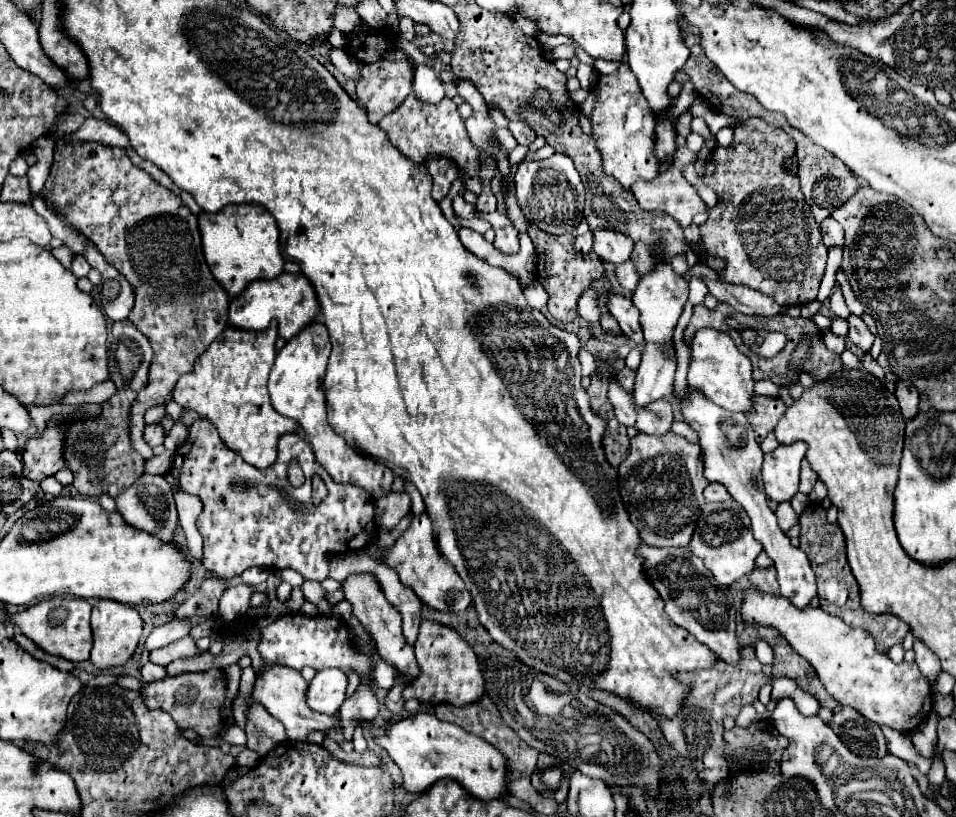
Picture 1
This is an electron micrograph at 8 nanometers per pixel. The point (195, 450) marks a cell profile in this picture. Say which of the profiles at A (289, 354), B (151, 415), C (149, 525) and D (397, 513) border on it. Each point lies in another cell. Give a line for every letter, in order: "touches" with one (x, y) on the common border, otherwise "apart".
A: touches (328, 473)
B: apart
C: touches (167, 481)
D: touches (374, 515)

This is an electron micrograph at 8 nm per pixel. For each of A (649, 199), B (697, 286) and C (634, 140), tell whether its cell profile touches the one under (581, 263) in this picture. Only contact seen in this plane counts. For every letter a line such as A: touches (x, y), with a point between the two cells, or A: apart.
A: apart
B: apart
C: apart

